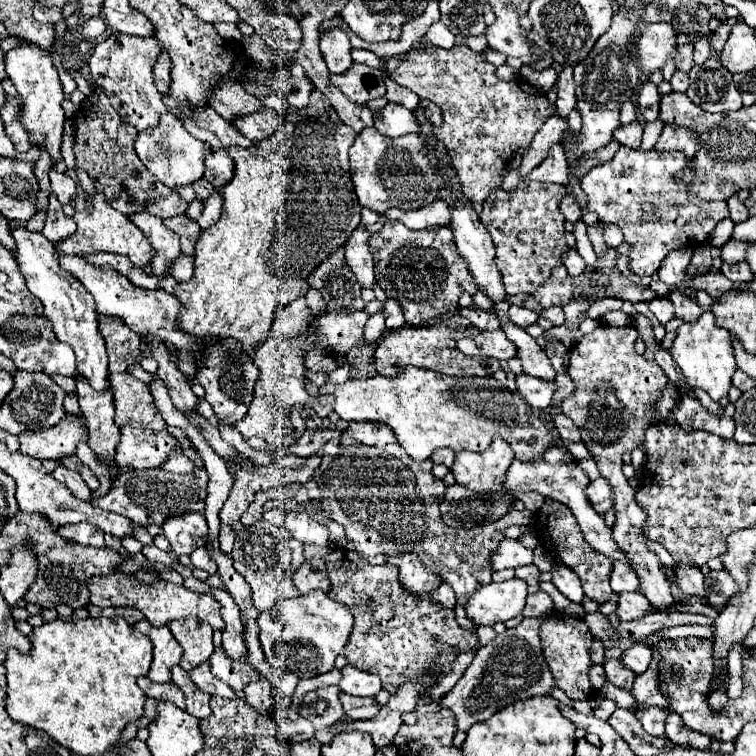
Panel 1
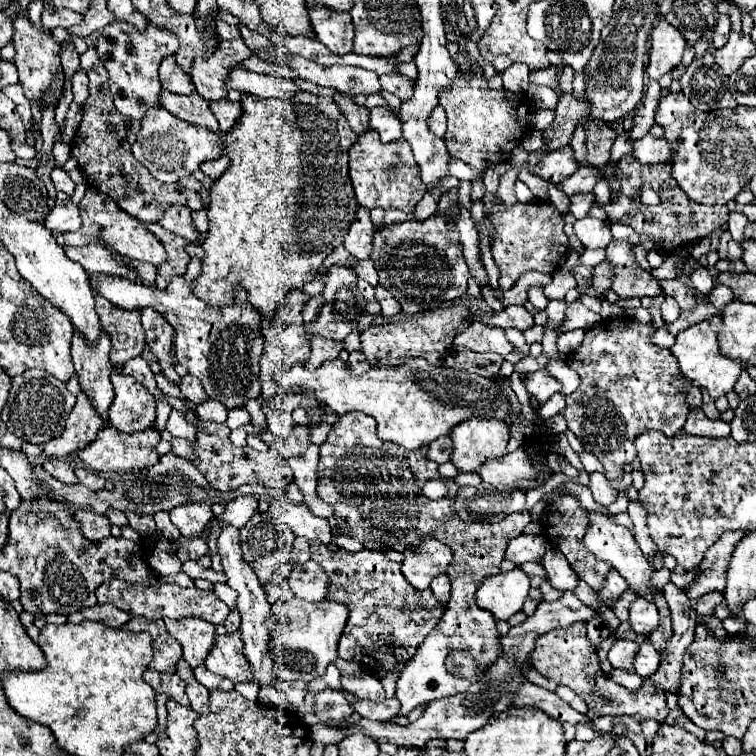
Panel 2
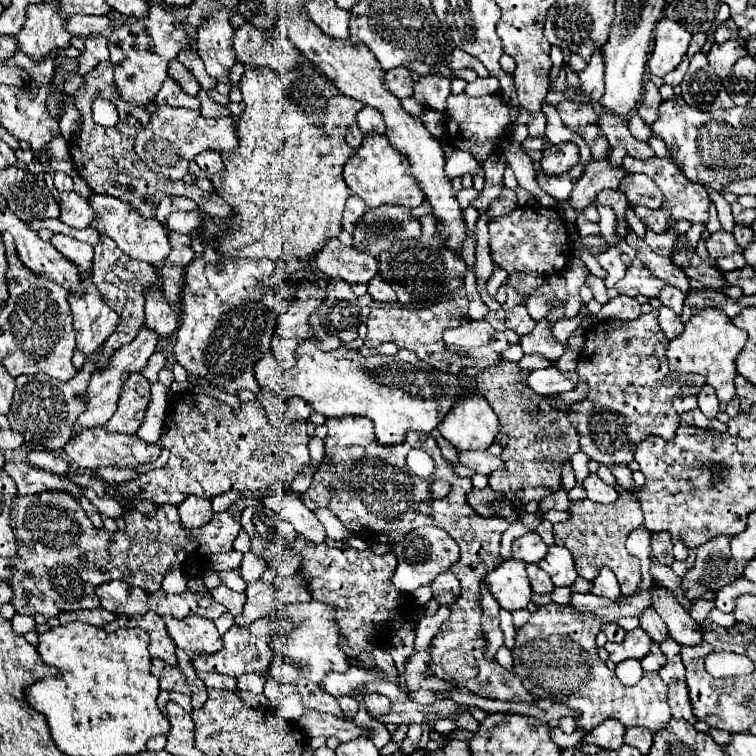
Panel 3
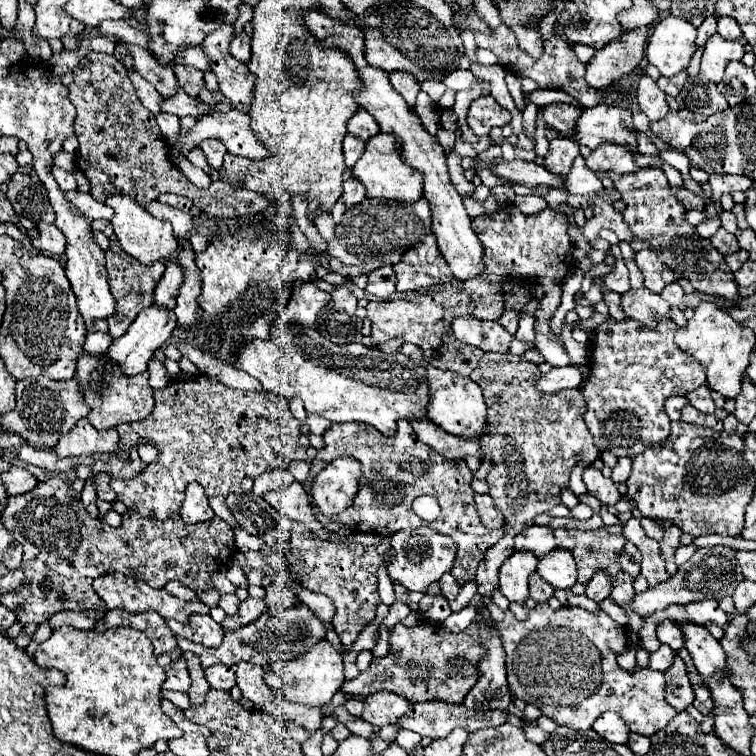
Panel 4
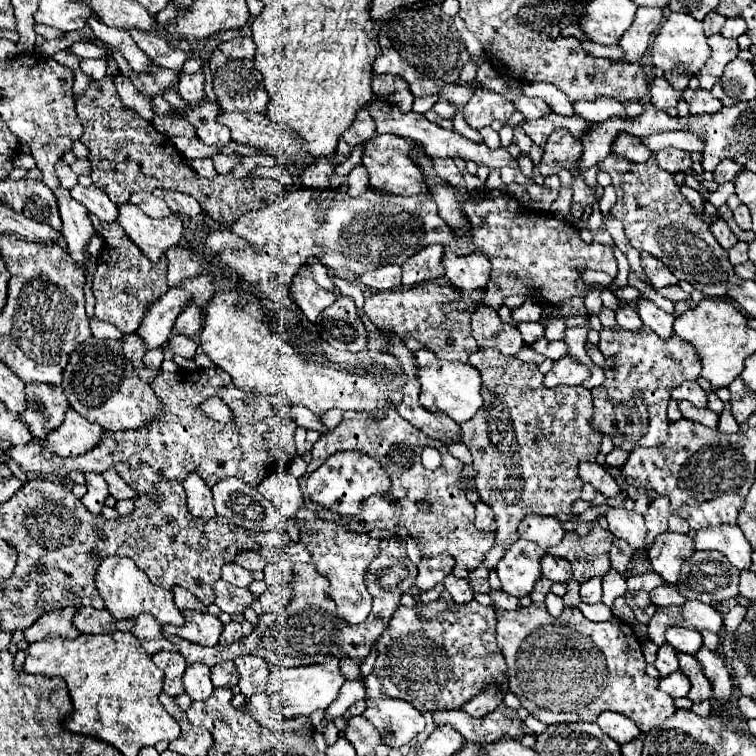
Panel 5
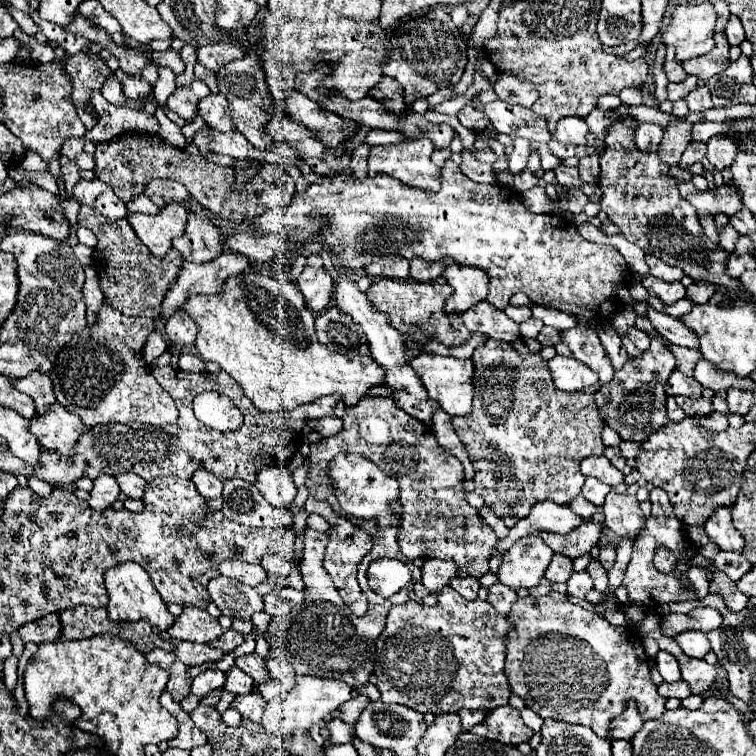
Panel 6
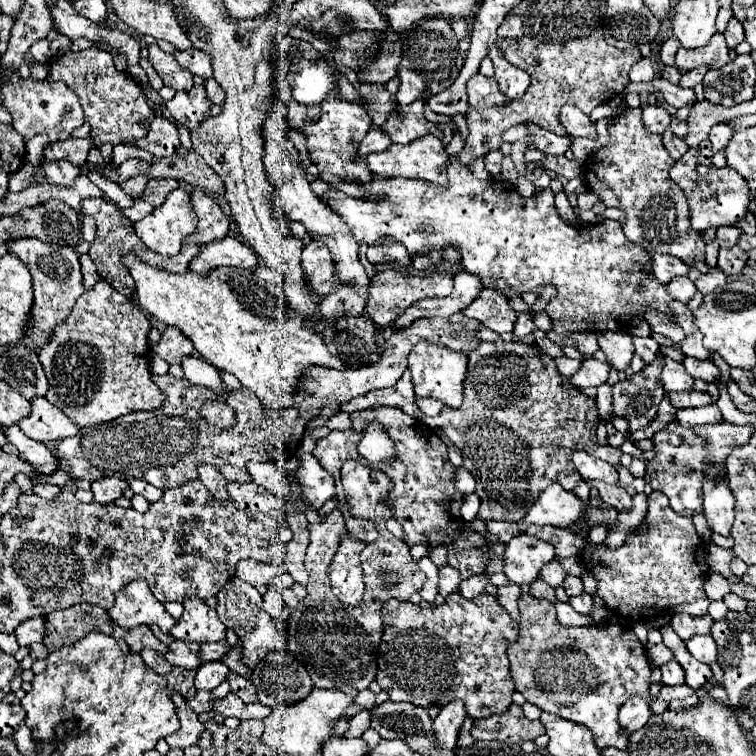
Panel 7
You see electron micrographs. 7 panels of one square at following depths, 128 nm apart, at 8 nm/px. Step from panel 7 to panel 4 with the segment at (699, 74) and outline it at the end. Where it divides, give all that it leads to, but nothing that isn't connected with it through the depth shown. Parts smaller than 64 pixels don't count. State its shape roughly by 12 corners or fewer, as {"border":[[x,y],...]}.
{"border":[[644,74],[636,98],[640,110],[652,120],[670,112],[666,94],[656,80]]}

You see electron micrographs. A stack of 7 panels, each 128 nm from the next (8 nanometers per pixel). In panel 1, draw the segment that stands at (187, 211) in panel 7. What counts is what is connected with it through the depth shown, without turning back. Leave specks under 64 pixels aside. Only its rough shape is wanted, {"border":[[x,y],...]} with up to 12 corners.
{"border":[[102,192],[76,212],[64,254],[116,252],[144,268],[150,240]]}

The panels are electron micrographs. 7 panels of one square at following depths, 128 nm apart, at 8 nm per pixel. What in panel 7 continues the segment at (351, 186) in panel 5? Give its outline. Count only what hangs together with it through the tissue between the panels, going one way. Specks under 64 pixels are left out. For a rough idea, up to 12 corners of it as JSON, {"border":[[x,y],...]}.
{"border":[[372,126],[360,142],[360,154],[386,150],[390,142],[380,126]]}

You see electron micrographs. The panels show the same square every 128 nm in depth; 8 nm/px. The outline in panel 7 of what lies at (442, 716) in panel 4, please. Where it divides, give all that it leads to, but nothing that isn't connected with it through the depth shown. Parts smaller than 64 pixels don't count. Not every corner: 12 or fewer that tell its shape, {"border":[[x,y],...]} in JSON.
{"border":[[522,706],[474,720],[474,740],[512,744],[544,732],[540,720],[528,720]]}

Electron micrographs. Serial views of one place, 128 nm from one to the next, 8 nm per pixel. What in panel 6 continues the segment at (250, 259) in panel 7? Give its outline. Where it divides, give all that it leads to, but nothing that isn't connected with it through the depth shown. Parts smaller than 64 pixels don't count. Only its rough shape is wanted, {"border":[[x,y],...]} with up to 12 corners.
{"border":[[232,250],[200,264],[184,262],[162,302],[172,316],[192,294],[220,292],[250,266]]}

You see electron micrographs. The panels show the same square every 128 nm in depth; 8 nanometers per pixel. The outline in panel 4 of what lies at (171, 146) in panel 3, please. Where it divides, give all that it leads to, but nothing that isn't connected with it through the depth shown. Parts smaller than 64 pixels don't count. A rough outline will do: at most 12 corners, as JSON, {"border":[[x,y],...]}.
{"border":[[238,110],[202,116],[180,130],[182,154],[218,138],[230,154],[262,160],[268,148]]}

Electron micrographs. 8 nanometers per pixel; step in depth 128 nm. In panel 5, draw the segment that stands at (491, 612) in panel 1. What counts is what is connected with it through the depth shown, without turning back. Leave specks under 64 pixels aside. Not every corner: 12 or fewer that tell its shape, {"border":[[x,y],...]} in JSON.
{"border":[[516,540],[496,566],[502,590],[532,592],[546,552]]}

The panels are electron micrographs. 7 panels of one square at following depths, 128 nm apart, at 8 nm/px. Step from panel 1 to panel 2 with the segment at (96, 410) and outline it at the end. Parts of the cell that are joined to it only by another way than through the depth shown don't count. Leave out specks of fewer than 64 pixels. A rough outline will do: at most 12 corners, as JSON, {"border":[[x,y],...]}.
{"border":[[72,334],[80,386],[108,422],[112,404],[110,336]]}

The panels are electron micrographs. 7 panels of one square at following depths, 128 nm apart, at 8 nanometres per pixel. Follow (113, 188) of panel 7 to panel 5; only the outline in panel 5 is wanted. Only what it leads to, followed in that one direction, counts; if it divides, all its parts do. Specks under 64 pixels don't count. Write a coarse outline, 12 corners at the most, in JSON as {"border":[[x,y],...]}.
{"border":[[76,184],[70,194],[104,222],[118,218],[116,204],[98,186]]}

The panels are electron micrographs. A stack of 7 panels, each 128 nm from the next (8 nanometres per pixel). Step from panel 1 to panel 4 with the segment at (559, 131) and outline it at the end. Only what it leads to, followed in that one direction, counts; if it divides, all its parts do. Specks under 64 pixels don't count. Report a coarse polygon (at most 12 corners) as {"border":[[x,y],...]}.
{"border":[[650,26],[632,28],[598,50],[586,82],[606,88],[645,56]]}

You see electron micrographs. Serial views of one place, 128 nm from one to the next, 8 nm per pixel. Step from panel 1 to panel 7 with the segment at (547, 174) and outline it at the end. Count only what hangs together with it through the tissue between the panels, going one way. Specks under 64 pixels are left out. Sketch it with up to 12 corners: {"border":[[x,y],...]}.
{"border":[[564,104],[560,122],[572,138],[596,138],[596,124],[574,104]]}

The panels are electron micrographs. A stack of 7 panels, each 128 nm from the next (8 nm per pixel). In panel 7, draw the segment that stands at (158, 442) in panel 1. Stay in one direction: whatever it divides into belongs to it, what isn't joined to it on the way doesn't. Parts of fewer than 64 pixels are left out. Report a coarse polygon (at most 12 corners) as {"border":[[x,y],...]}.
{"border":[[36,396],[18,426],[38,442],[58,442],[80,428]]}

